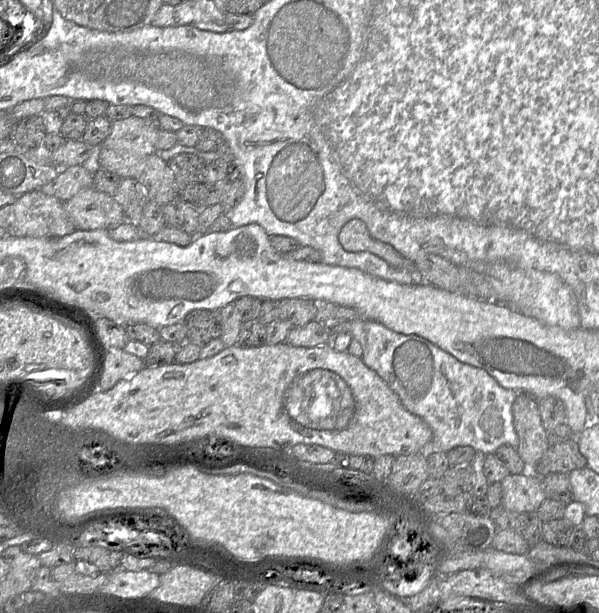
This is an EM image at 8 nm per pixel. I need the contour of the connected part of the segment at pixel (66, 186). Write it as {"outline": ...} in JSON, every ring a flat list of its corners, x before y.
{"outline":[[83,165,61,168,53,180,36,190,67,201,82,189,93,187,93,174]]}

